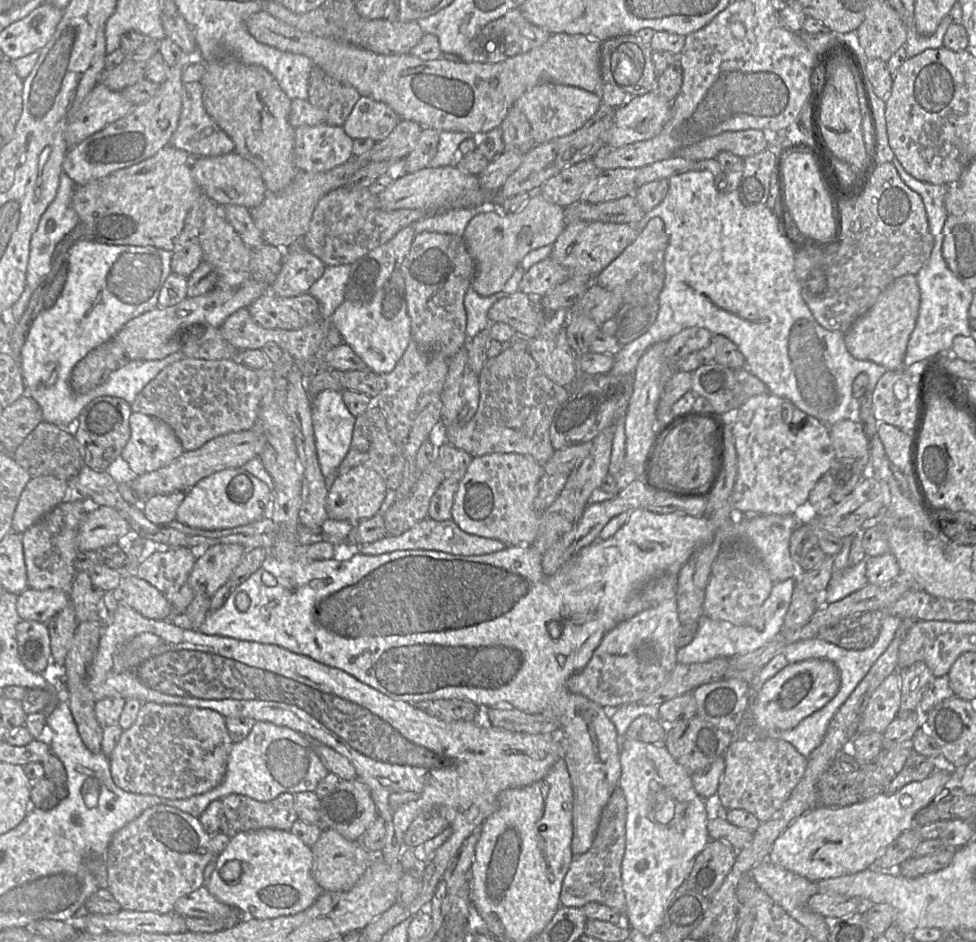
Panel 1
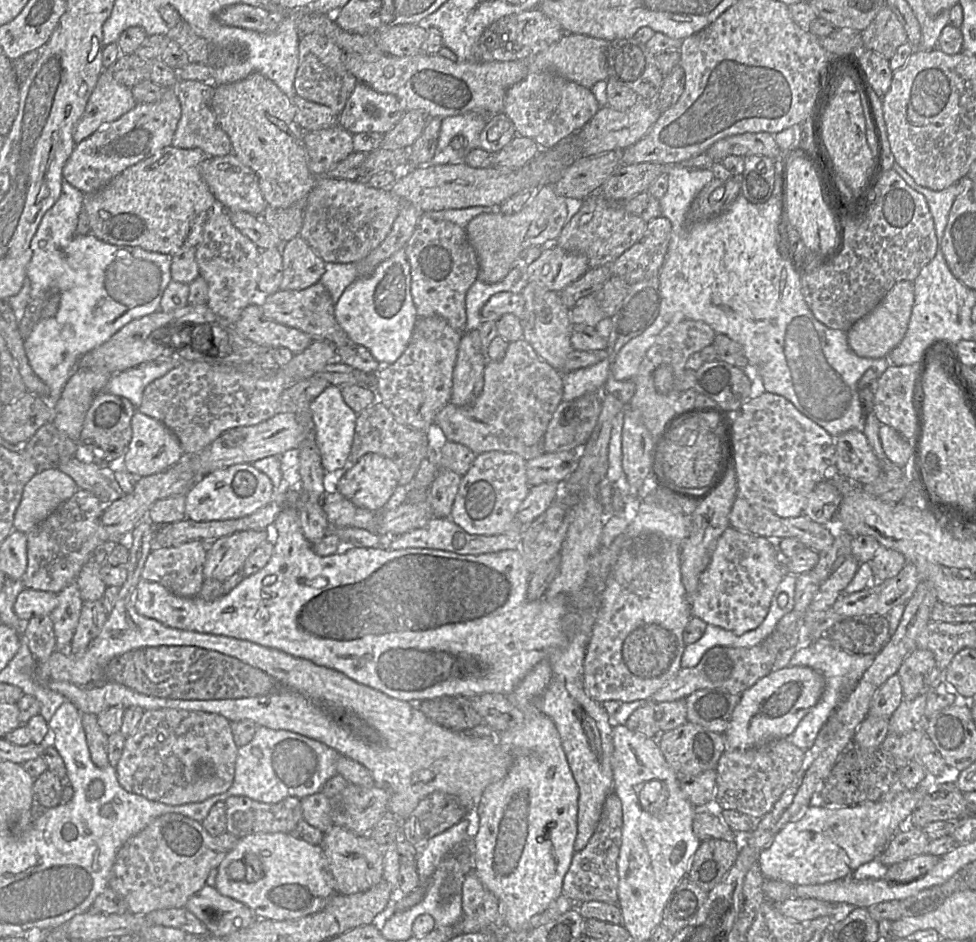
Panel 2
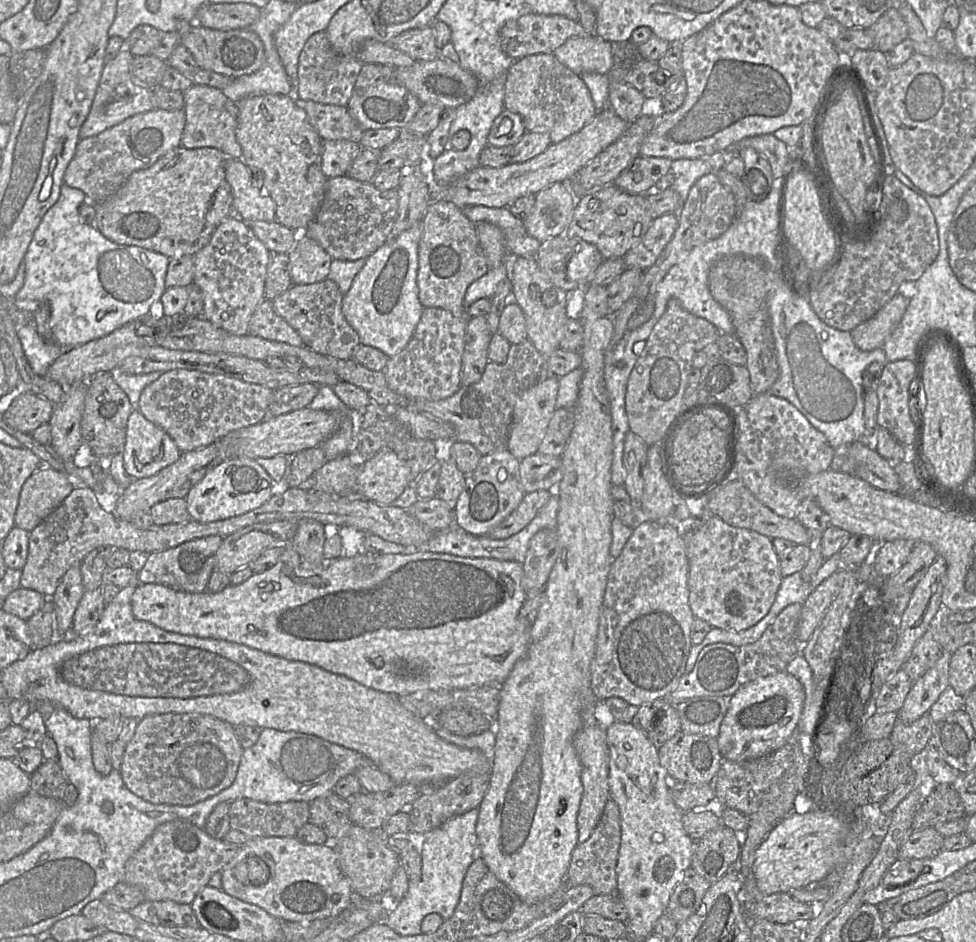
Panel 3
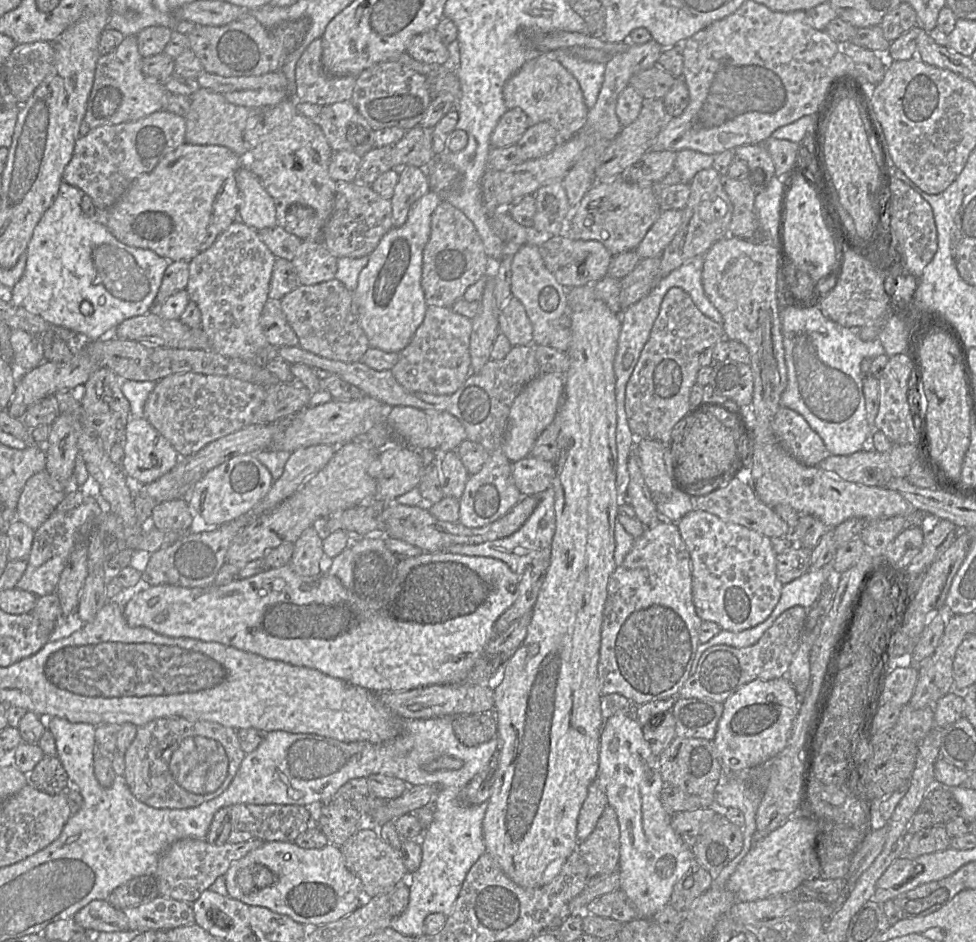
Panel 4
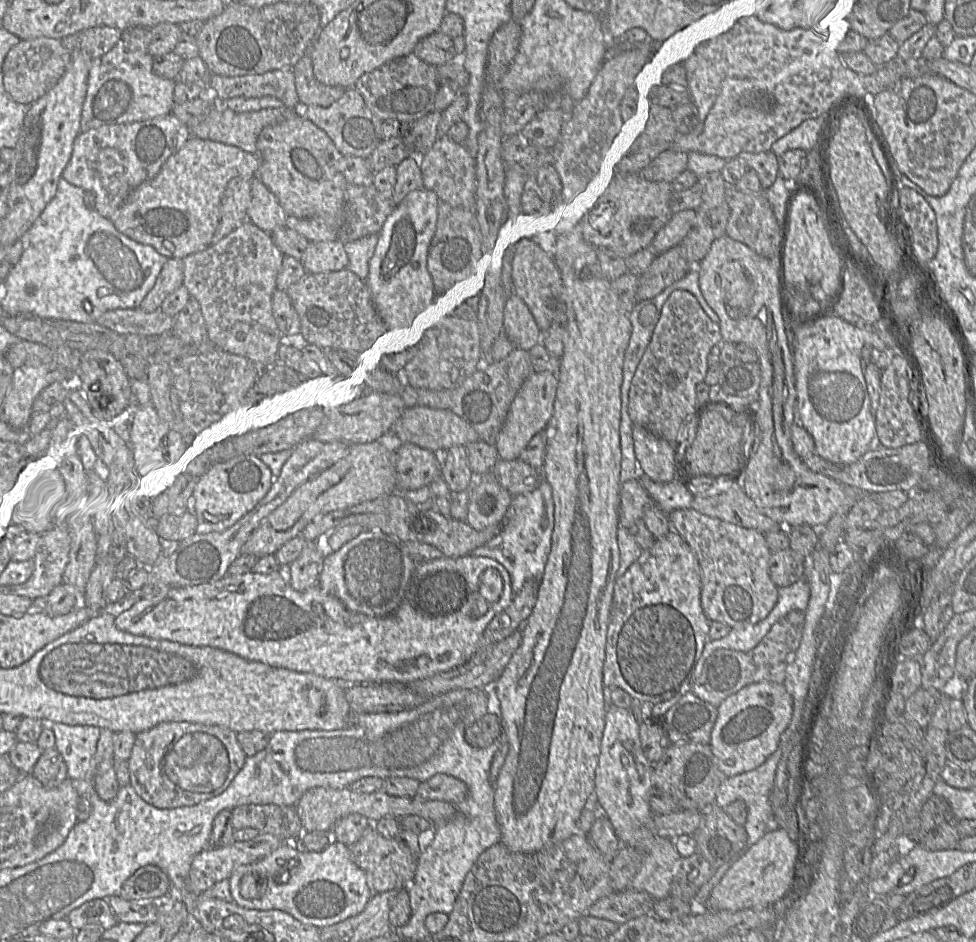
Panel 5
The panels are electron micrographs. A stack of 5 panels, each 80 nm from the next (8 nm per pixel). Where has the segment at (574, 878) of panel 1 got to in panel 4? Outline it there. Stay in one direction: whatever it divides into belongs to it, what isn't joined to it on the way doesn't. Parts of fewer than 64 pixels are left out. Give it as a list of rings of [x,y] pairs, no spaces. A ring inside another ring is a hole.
[[[605,807],[593,832],[578,843],[577,849],[588,865],[590,877],[618,870],[620,829],[613,807]]]

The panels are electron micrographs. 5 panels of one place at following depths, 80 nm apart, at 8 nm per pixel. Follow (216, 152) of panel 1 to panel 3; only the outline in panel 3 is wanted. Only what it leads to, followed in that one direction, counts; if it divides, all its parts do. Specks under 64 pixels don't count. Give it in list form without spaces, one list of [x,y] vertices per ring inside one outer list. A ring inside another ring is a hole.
[[[193,84],[182,92],[184,99],[185,126],[181,147],[211,147],[220,150],[227,158],[242,159],[242,148],[236,138],[238,105],[219,89]]]

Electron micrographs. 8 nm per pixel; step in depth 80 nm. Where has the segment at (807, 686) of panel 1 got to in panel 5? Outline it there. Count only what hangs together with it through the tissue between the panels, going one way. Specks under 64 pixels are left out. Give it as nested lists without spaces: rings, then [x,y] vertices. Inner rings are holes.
[[[752,683],[727,697],[718,706],[709,742],[722,777],[732,777],[764,763],[778,748],[792,713],[793,699],[783,683]]]

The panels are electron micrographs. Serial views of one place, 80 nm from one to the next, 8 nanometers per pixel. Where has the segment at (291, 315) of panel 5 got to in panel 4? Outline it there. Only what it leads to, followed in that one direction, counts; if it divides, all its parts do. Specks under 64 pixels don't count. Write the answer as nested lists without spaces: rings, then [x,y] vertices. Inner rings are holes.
[[[269,298],[266,301],[260,324],[270,346],[299,346],[299,339],[282,311],[280,300]]]

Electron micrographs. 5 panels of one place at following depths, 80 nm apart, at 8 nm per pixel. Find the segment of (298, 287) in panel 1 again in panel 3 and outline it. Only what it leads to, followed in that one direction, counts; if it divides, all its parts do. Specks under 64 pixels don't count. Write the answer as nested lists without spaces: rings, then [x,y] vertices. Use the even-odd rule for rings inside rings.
[[[303,234],[298,235],[294,248],[288,253],[289,272],[293,285],[307,285],[327,278],[332,257],[314,240]]]

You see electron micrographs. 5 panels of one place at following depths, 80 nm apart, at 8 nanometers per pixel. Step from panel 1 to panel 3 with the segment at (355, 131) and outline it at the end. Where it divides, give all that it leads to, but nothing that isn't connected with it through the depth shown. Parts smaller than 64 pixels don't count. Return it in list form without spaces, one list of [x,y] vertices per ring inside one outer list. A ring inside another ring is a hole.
[[[365,63],[362,65],[347,108],[364,131],[381,128],[402,130],[422,106],[419,99],[404,86],[389,81],[392,77],[393,67],[399,66],[380,63]]]

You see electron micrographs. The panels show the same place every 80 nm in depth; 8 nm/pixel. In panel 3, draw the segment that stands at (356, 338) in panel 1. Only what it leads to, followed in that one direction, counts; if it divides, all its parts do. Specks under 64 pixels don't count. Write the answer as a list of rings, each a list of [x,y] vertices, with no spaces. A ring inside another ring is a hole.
[[[421,220],[394,240],[388,240],[379,247],[366,259],[363,268],[354,278],[351,288],[342,300],[344,317],[358,333],[361,344],[377,348],[389,358],[405,348],[423,314],[424,307],[419,300],[417,286],[418,246],[422,232]]]

